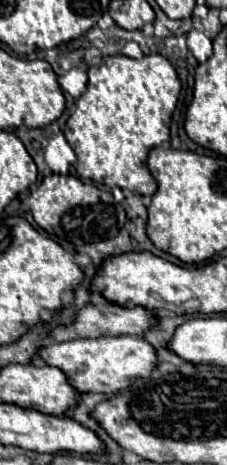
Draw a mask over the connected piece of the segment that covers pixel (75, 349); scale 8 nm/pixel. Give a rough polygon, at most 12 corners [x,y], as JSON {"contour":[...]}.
{"contour":[[142,337],[50,343],[38,357],[78,393],[118,393],[150,377]]}

